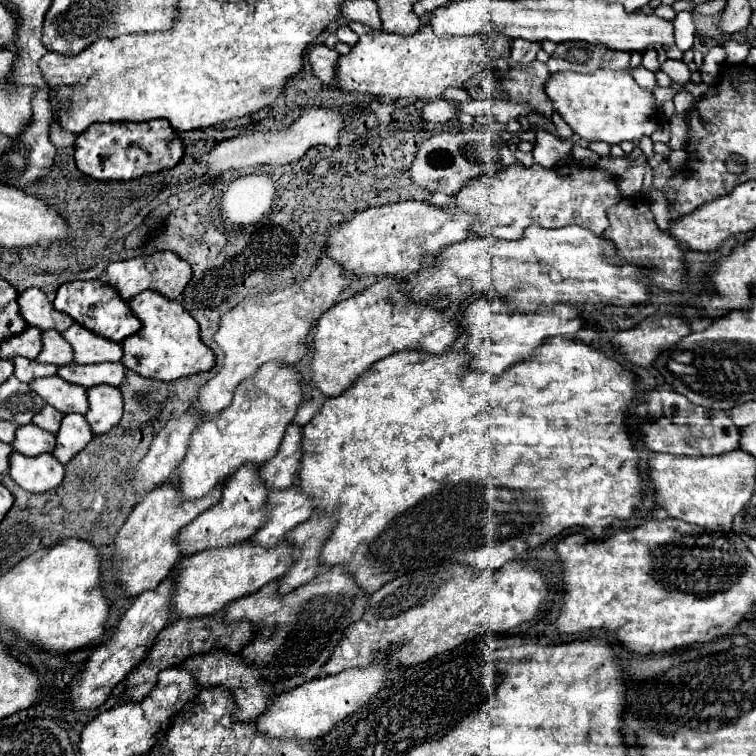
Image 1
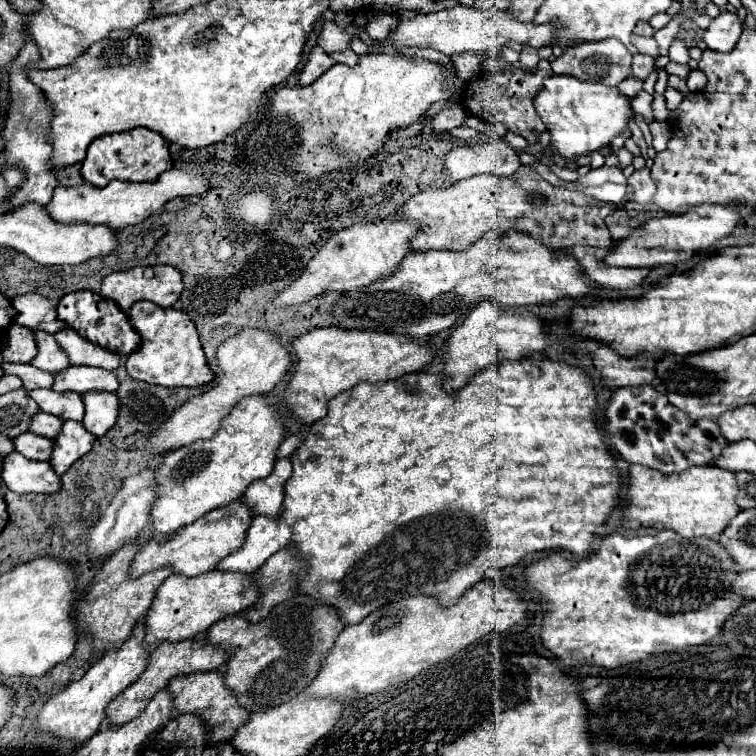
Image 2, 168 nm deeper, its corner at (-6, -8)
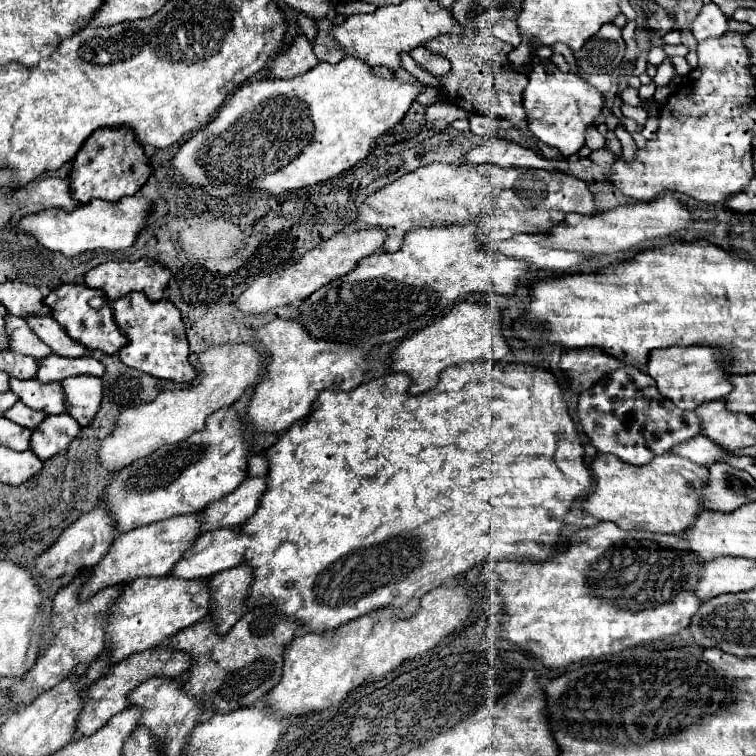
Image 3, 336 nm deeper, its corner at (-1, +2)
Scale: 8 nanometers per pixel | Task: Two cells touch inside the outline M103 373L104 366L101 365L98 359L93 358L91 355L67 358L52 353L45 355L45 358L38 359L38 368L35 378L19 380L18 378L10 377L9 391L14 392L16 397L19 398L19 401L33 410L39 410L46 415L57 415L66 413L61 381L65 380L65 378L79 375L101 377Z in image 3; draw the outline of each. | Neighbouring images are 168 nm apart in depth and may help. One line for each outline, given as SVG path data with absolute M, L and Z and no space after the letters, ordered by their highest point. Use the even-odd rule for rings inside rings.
M52 353L45 355L45 358L38 359L36 377L37 380L44 383L61 383L65 378L71 376L101 377L103 373L104 366L91 355L67 358Z
M10 377L9 391L14 392L19 401L33 410L46 415L66 413L61 383L44 383L37 377L29 380Z

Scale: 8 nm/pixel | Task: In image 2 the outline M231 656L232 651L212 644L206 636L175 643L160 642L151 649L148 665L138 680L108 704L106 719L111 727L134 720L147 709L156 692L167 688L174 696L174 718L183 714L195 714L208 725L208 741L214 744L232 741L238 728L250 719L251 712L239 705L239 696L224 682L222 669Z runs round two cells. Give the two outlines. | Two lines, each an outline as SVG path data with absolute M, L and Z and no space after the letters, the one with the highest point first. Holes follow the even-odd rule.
M199 636L175 643L160 642L160 644L151 649L148 665L146 665L144 672L140 674L138 680L133 682L129 688L126 688L124 692L121 692L119 696L116 696L108 704L106 719L111 727L118 727L121 724L134 720L142 711L147 709L148 703L154 698L156 692L167 688L170 680L175 678L175 676L188 675L199 671L222 670L231 656L232 651L212 644L206 636Z
M222 670L199 671L175 676L167 685L174 696L173 717L183 714L195 714L208 725L207 739L214 744L229 742L245 721L250 719L250 711L239 705L239 696L224 682Z

